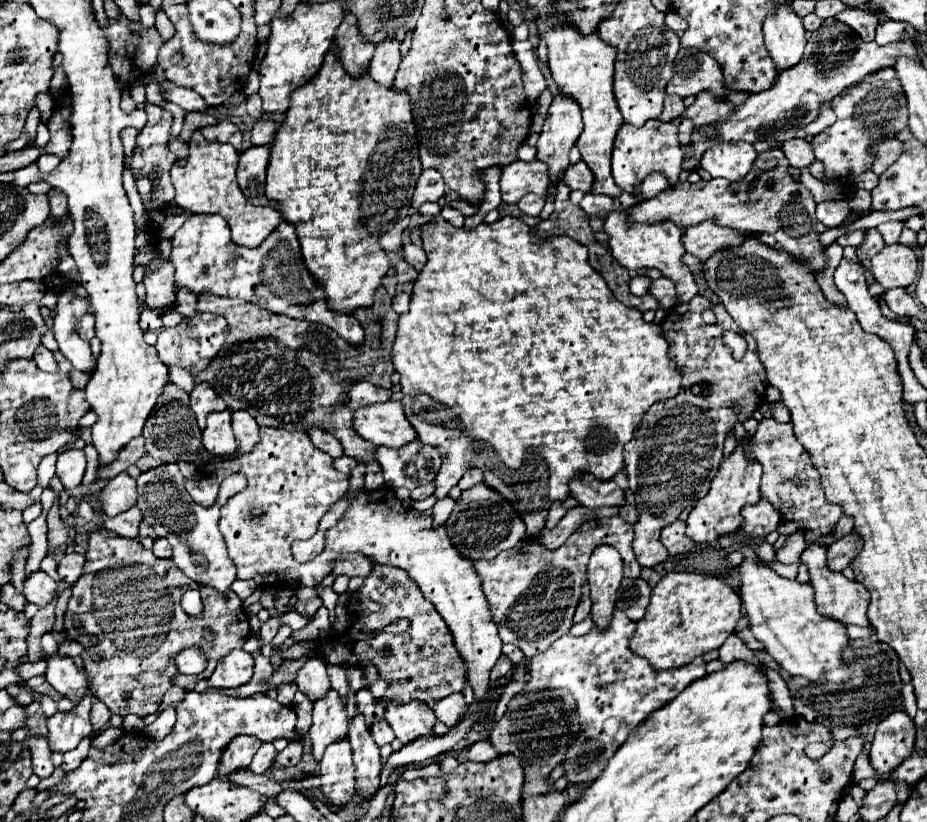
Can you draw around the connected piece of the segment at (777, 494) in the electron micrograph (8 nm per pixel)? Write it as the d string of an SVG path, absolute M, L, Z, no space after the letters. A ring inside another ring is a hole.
M763 419L759 423L759 429L751 443L745 447L747 459L753 459L761 463L763 467L763 479L761 479L761 497L769 501L775 511L781 515L781 521L795 521L799 525L799 531L813 533L815 537L825 537L833 531L835 523L839 521L839 505L833 505L825 499L825 493L821 491L821 477L817 475L817 469L813 467L813 461L809 459L809 453L801 443L797 443L797 437L793 435L793 425L791 423L777 423L775 419Z

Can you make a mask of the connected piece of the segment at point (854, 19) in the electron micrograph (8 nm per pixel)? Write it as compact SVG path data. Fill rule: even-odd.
M847 7L843 13L837 15L837 19L843 21L845 25L849 25L853 31L857 31L857 35L865 37L865 41L875 39L875 29L877 29L877 15L875 13Z

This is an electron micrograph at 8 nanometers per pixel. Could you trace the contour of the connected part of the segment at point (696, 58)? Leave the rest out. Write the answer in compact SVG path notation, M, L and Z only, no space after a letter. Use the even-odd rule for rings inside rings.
M679 49L673 63L673 79L667 85L667 93L689 97L701 91L719 95L723 91L723 71L717 61L703 51Z

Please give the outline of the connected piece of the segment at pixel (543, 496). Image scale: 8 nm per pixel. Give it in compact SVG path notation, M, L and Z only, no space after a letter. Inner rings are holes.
M503 217L493 225L481 223L471 231L457 229L451 223L437 219L433 223L423 225L421 231L423 231L423 249L427 251L429 259L415 281L409 313L399 317L397 337L391 351L391 361L395 365L395 371L401 375L405 415L411 427L415 429L417 439L441 451L443 465L435 479L437 499L445 497L449 489L459 483L461 475L467 469L477 467L485 475L485 485L495 489L509 503L513 503L513 509L527 525L527 535L531 537L545 527L549 507L555 501L565 501L571 495L569 481L573 481L577 475L591 473L601 481L609 481L613 479L613 475L617 475L617 471L625 467L623 445L633 439L633 433L641 427L641 419L645 411L653 403L671 399L679 393L681 373L677 371L677 365L667 355L669 343L663 335L661 325L647 323L639 309L625 307L621 301L615 299L605 279L589 265L589 255L585 245L569 237L553 237L551 241L543 243L539 237L529 233L527 225L517 217Z

